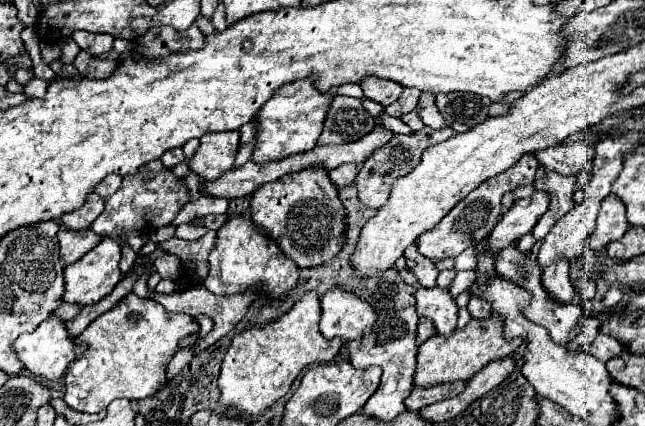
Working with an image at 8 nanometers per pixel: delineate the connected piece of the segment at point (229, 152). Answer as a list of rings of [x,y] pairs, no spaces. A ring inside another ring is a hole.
[[[239,132],[229,134],[205,134],[199,138],[199,148],[189,160],[189,170],[203,180],[215,180],[223,172],[231,170],[233,158],[239,146]]]

